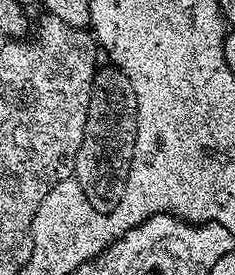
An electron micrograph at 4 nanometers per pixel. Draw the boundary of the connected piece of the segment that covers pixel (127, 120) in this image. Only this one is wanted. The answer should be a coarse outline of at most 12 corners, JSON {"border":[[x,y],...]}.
{"border":[[99,66],[76,153],[92,209],[116,209],[137,132],[136,89]]}

